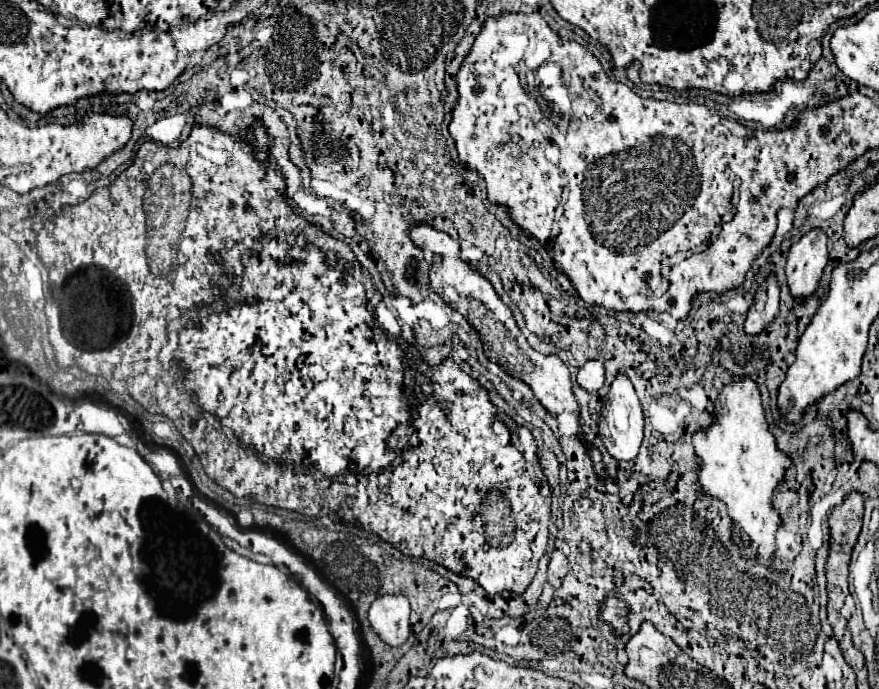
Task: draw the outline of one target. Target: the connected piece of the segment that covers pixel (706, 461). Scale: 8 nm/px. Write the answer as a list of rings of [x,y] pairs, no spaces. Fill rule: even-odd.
[[[742,375],[726,383],[714,401],[716,421],[692,435],[694,453],[700,459],[696,483],[704,495],[722,501],[732,519],[732,541],[740,547],[742,559],[754,557],[766,569],[772,569],[776,553],[776,531],[782,517],[772,507],[772,495],[784,481],[784,473],[792,467],[792,459],[778,449],[776,437],[768,427],[760,389],[754,379]],[[742,533],[750,537],[750,545],[742,541]]]

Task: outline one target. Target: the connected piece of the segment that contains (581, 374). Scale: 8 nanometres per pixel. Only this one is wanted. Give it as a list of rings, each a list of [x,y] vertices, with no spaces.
[[[598,359],[586,361],[580,367],[580,371],[576,375],[576,381],[586,391],[598,391],[604,385],[604,363],[598,361]]]

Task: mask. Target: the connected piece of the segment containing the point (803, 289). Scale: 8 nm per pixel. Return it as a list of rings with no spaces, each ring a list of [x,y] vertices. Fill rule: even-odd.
[[[814,227],[792,243],[786,263],[786,277],[794,299],[804,299],[818,289],[822,271],[828,265],[826,241],[826,233]]]

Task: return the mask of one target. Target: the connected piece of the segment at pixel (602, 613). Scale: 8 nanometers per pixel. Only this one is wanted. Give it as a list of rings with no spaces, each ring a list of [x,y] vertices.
[[[612,595],[612,597],[606,597],[600,605],[600,611],[598,611],[598,617],[608,623],[608,627],[612,629],[612,633],[616,637],[622,637],[624,633],[630,631],[630,625],[628,625],[628,615],[630,615],[630,607],[624,599]]]

